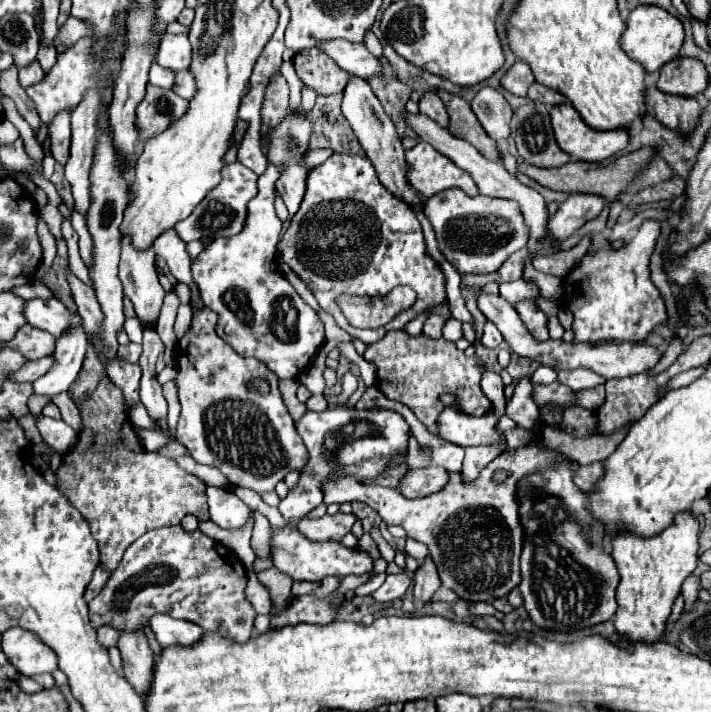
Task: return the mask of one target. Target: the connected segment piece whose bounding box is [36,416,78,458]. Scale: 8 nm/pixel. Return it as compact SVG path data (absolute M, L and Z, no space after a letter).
M36 418L36 428L40 430L44 442L62 458L70 448L74 448L78 436L76 432L64 422L64 420L52 420L52 418Z

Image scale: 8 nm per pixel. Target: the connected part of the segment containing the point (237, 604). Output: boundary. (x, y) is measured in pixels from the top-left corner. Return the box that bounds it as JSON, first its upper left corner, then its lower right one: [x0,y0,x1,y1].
[90,524,258,642]

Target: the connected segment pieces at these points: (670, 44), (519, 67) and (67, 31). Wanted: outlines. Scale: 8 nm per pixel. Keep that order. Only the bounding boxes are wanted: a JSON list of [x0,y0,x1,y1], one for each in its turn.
[[620,6,684,72],[500,62,528,96],[54,18,90,54]]

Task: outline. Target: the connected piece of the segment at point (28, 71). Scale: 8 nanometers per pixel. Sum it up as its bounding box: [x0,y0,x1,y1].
[18,60,44,88]

